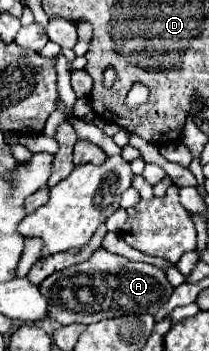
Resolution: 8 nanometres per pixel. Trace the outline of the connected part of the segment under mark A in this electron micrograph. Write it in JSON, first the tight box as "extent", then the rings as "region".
{"extent":[40,249,174,325],"region":[[[100,249],[90,261],[56,271],[40,283],[40,293],[50,301],[50,319],[62,325],[96,323],[102,319],[150,313],[154,315],[172,295],[174,287],[168,283],[162,269],[148,263],[134,263],[126,257],[112,255]]]}

